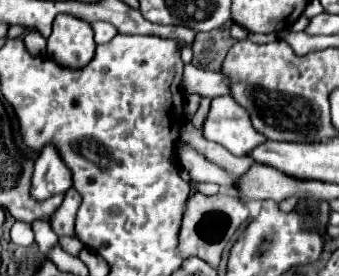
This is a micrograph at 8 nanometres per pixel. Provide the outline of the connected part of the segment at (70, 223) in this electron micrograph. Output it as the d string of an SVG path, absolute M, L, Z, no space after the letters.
M71 187L67 191L67 199L61 203L57 213L53 213L53 217L49 219L57 237L77 237L75 235L75 213L79 209L79 203L81 203L81 195Z

